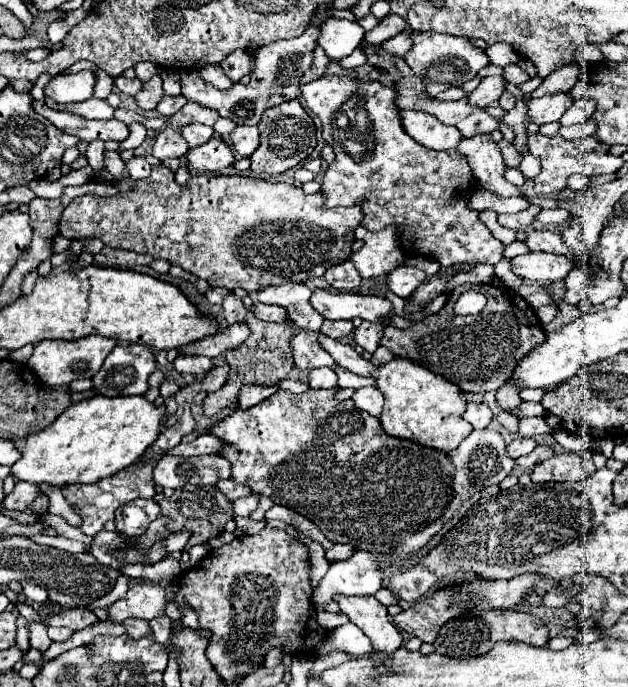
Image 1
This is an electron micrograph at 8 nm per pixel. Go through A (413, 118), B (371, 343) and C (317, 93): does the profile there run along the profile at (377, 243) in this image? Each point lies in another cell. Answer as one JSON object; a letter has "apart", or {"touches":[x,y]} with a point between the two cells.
{"A":"apart","B":"apart","C":{"touches":[397,234]}}

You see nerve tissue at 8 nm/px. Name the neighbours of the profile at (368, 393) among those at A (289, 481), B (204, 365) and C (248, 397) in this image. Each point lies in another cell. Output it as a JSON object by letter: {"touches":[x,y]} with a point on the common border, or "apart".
{"A":{"touches":[362,409]},"B":"apart","C":"apart"}

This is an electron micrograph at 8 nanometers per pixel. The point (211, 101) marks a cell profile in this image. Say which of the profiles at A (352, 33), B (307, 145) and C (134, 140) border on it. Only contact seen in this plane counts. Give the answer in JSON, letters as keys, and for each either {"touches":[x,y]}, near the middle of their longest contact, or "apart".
{"A":{"touches":[319,35]},"B":{"touches":[275,106]},"C":"apart"}

